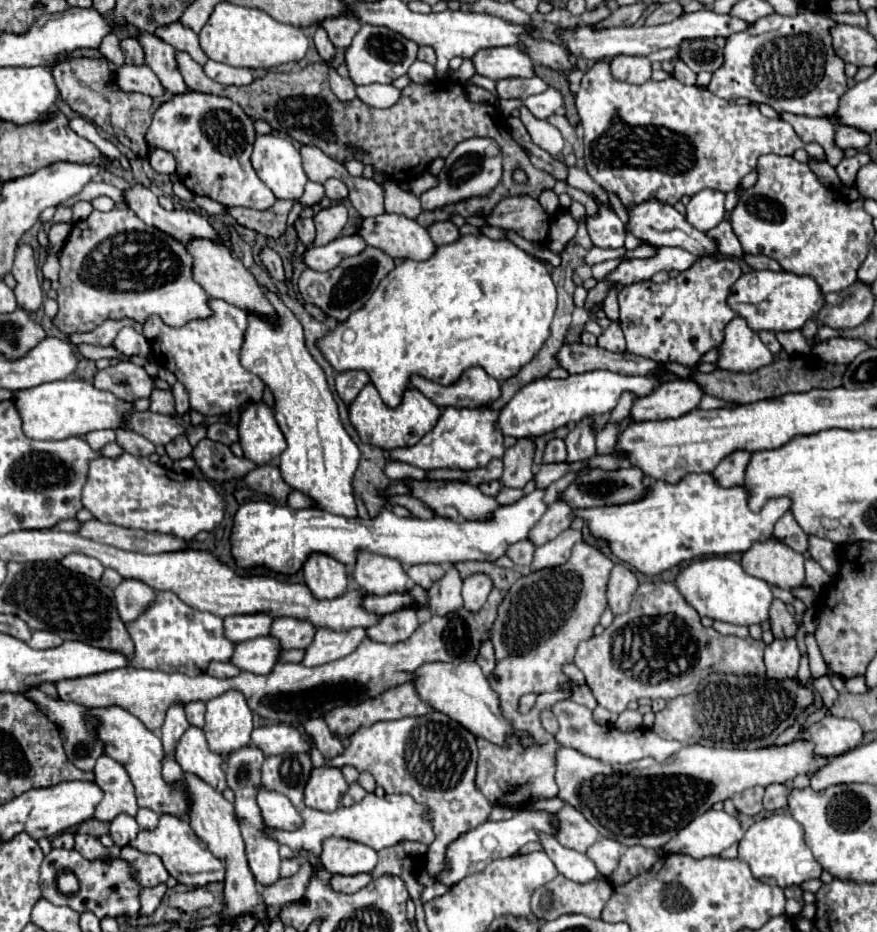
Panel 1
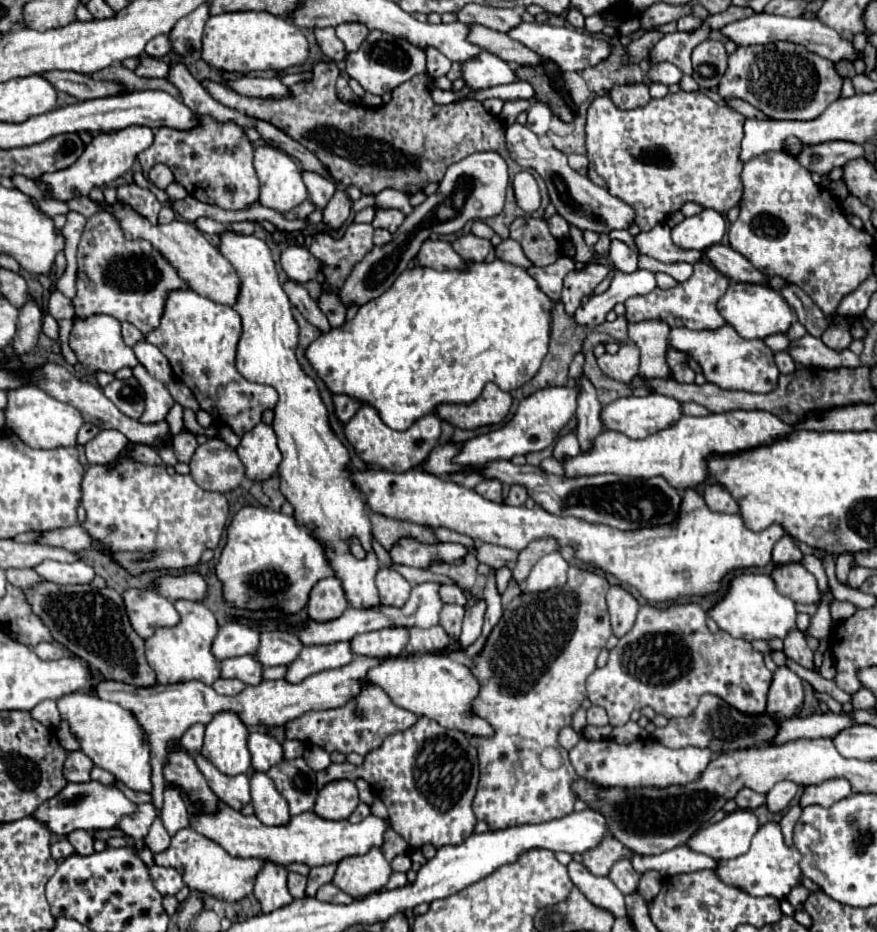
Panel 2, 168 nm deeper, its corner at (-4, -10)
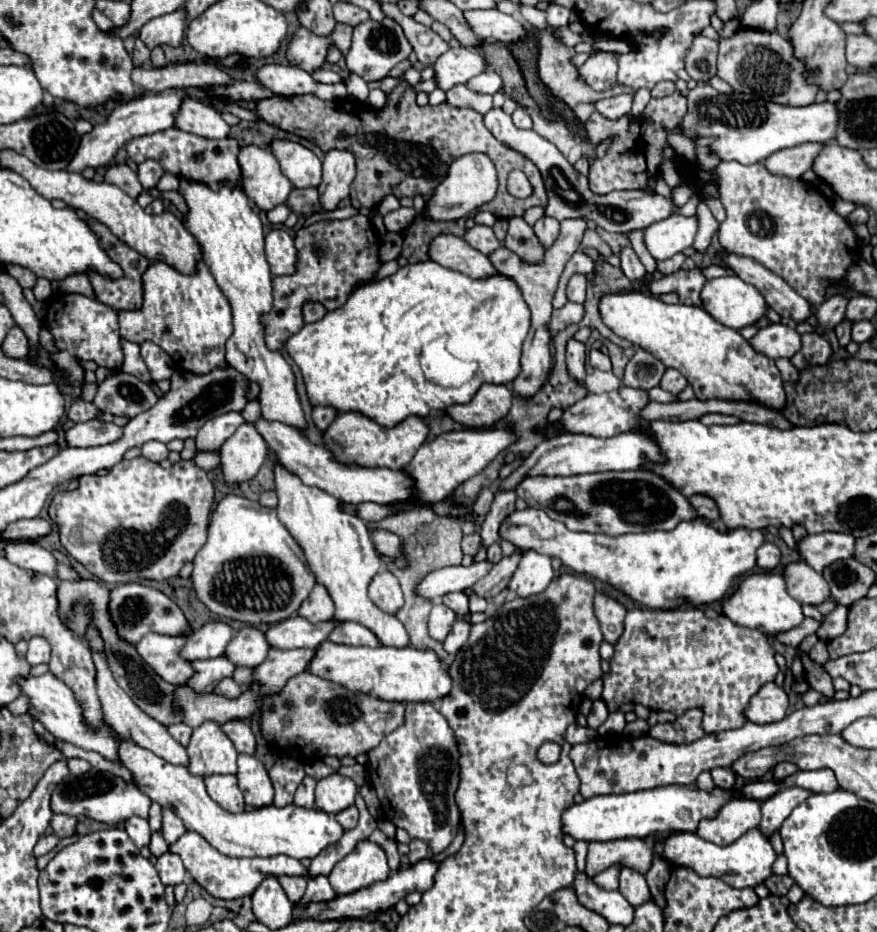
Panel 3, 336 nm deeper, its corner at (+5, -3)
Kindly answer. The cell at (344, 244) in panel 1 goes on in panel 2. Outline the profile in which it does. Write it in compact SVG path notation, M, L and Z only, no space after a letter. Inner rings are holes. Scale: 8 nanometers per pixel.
M289 246L281 254L281 266L287 272L287 276L299 284L315 280L317 274L323 270L321 262L313 258L313 254L307 248L301 246Z

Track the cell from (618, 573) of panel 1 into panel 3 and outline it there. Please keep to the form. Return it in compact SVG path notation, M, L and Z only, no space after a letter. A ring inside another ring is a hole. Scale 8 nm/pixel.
M596 593L594 613L596 613L596 619L600 621L604 641L614 645L620 639L622 631L624 631L626 609L618 601L614 601L614 599L610 599L610 597L602 595L602 593Z

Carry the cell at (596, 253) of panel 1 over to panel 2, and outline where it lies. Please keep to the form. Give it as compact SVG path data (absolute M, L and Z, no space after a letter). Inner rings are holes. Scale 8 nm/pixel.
M513 238L503 240L503 242L495 248L495 254L497 254L501 260L505 260L505 262L509 262L509 264L515 264L515 266L521 266L521 268L531 268L531 266L533 266L533 264L529 262L529 258L525 258L525 252L521 250L521 244L515 242Z

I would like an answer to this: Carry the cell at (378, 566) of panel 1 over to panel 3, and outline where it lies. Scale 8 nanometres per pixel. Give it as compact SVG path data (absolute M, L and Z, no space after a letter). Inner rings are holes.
M382 569L370 583L370 599L384 611L390 615L396 615L396 611L404 605L404 597L402 597L402 589L398 579Z

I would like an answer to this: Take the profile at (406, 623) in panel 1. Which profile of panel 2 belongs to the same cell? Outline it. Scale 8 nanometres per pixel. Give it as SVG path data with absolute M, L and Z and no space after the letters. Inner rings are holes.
M389 628L359 634L351 640L351 650L357 656L375 656L375 658L395 658L405 652L409 642L409 628Z

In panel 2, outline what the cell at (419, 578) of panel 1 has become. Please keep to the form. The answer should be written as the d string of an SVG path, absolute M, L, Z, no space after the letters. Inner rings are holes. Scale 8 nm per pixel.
M441 584L439 586L439 596L447 604L461 604L461 606L467 604L467 598L463 596L463 590L455 584Z

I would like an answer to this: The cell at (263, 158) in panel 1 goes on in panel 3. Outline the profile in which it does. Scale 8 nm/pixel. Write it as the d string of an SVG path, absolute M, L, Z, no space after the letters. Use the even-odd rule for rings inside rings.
M256 145L242 147L238 163L242 189L258 209L270 211L288 199L292 183L282 175L276 157L268 149Z

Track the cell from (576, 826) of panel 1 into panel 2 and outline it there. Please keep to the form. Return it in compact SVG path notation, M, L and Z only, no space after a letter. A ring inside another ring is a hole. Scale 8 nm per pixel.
M605 836L599 846L595 846L593 850L585 850L583 854L583 864L587 870L591 870L593 874L597 876L607 876L611 866L623 858L623 856L631 856L631 850L627 850L625 846L621 846L619 840L611 838L611 836Z

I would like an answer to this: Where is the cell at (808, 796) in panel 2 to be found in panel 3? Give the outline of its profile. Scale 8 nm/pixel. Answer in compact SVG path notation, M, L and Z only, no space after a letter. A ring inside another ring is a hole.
M792 787L792 789L784 789L778 795L774 795L772 799L762 803L762 821L760 821L760 831L764 837L770 837L774 831L780 829L782 821L792 813L792 809L806 801L812 793L800 787Z

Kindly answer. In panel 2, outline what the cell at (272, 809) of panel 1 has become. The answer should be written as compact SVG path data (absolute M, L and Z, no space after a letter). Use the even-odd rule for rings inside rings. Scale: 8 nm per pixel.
M255 772L251 776L251 802L255 806L255 816L267 826L285 826L291 818L287 800L277 792L273 780L265 772Z

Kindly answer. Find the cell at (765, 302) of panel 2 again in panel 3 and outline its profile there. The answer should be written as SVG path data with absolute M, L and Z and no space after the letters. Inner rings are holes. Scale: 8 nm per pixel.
M718 277L706 281L702 307L722 325L742 329L756 323L766 309L764 297L740 277Z

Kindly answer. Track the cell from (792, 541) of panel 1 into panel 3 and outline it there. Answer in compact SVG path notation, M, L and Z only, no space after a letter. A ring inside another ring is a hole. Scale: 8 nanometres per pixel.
M764 543L758 549L758 557L756 557L756 565L764 571L772 571L776 565L780 563L780 549L774 543Z

